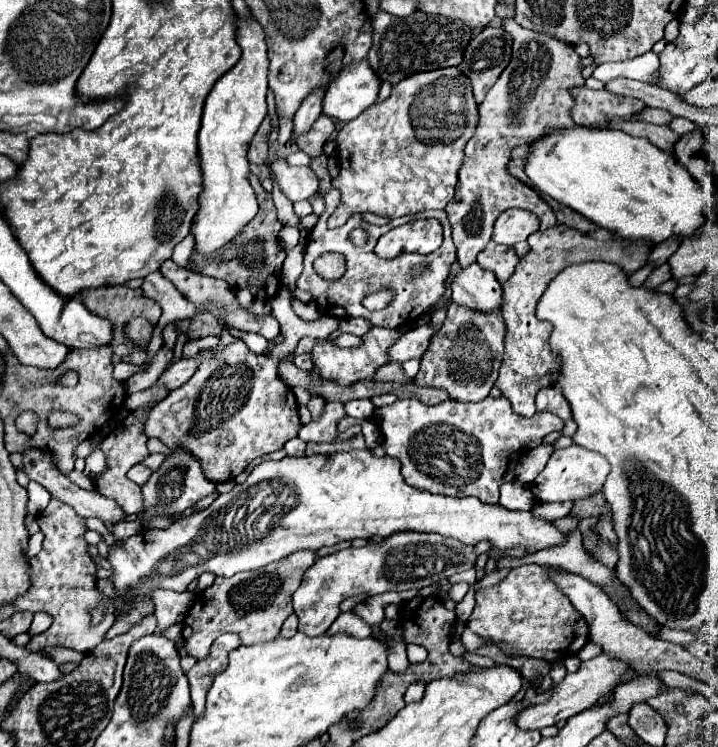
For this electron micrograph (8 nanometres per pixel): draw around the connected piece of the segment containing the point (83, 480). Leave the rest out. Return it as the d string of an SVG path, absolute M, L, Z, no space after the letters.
M73 470L71 473L67 474L67 477L73 481L77 486L82 489L87 489L87 491L94 490L94 483L91 479L85 476L82 472Z

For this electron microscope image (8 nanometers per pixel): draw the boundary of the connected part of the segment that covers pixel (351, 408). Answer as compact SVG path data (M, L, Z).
M353 399L345 403L345 411L349 417L355 417L355 419L371 419L375 407L371 399Z

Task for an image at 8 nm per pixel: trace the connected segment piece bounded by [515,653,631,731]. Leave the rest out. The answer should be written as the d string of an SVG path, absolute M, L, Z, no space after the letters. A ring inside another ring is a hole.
M603 653L591 661L581 661L577 673L567 673L563 681L551 683L551 697L545 703L533 703L529 707L523 707L515 717L515 725L523 731L527 731L527 729L539 731L543 727L557 725L559 721L567 721L569 717L593 707L601 695L613 691L619 685L619 679L625 671L631 671L631 669L623 661L611 659Z

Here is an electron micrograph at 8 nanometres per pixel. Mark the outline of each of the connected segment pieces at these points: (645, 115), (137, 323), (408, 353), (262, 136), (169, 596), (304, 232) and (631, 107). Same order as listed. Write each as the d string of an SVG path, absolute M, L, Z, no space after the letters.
M645 107L639 115L641 115L641 119L643 119L643 121L655 123L655 125L669 125L669 123L673 121L673 115L669 115L667 111L661 111L661 109L651 109L651 107Z
M133 319L129 325L127 325L127 333L131 339L135 339L137 345L147 345L149 339L151 339L151 333L153 333L153 325L149 325L145 319Z
M431 323L417 325L411 331L403 333L397 339L397 343L389 349L391 361L403 363L405 359L419 359L425 353L425 349L429 347L433 335L435 335L435 327Z
M269 115L265 117L261 126L259 127L248 151L248 160L251 164L266 165L268 158L268 142L267 137L271 129L271 118Z
M157 589L151 593L151 599L155 603L155 617L159 621L157 629L163 631L175 623L179 613L189 611L189 607L193 603L193 593L189 593L189 591L175 593L175 591Z
M273 177L271 179L273 184L272 199L277 211L277 217L284 226L297 227L300 230L300 244L304 246L307 243L310 231L300 225L300 218L294 212L293 203L277 187Z
M585 85L571 89L575 99L571 117L577 125L593 125L601 123L603 119L621 119L633 113L639 113L645 103L637 99L624 99L624 96L615 95L606 89L593 90Z

